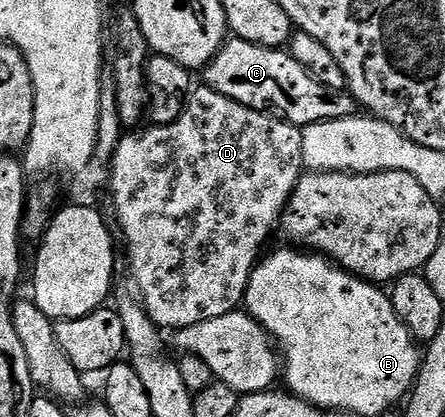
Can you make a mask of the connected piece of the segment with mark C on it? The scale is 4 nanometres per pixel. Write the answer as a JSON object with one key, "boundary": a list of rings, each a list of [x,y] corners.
{"boundary":[[[231,37],[222,50],[207,64],[204,71],[205,85],[210,89],[220,92],[220,96],[228,96],[240,104],[244,104],[253,110],[265,110],[279,118],[285,118],[287,122],[296,127],[316,124],[324,120],[340,120],[341,118],[353,118],[356,114],[356,103],[349,90],[337,90],[322,84],[295,60],[291,53],[279,48],[273,50],[260,44],[248,44],[244,40]]]}

